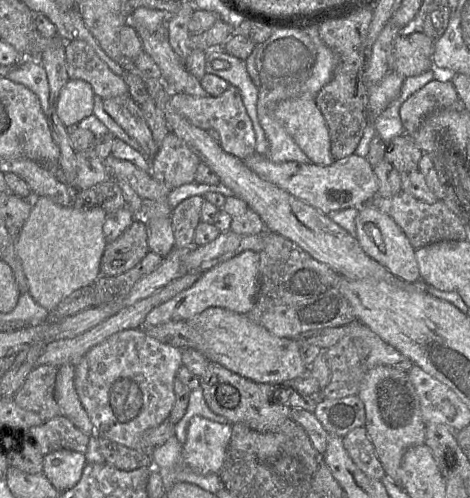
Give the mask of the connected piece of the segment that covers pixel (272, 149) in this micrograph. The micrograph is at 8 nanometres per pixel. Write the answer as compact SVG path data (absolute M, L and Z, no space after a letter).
M260 88L260 91L261 98L258 101L257 116L269 145L266 156L275 163L289 161L308 163L305 153L274 117L274 110L280 101L269 101L267 100L267 90Z

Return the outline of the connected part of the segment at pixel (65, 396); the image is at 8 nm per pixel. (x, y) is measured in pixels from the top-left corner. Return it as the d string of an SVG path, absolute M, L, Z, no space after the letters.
M75 365L60 366L55 379L54 398L62 415L68 418L82 433L95 436L96 432L81 404L74 387Z

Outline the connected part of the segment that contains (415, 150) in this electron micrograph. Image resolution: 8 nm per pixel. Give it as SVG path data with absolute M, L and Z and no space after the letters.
M409 134L394 137L385 145L385 159L400 173L418 170L423 151L411 139Z

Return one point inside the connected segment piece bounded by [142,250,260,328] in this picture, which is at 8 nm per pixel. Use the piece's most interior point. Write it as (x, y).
(233, 284)

